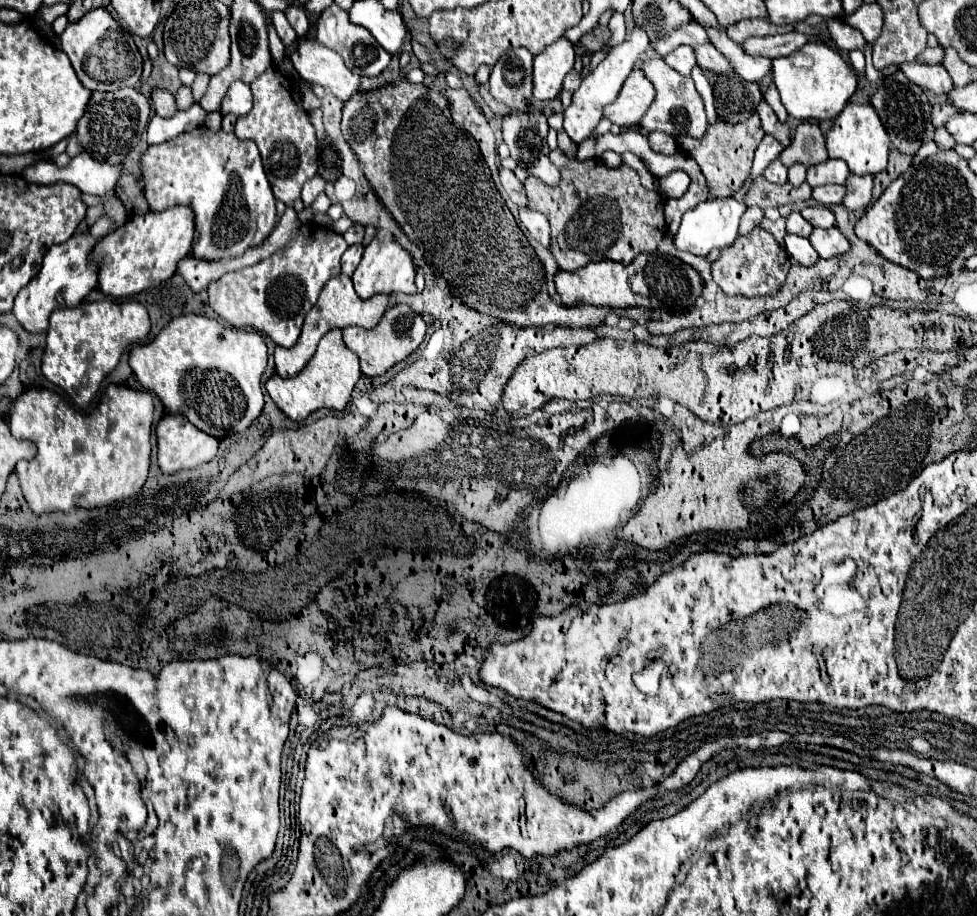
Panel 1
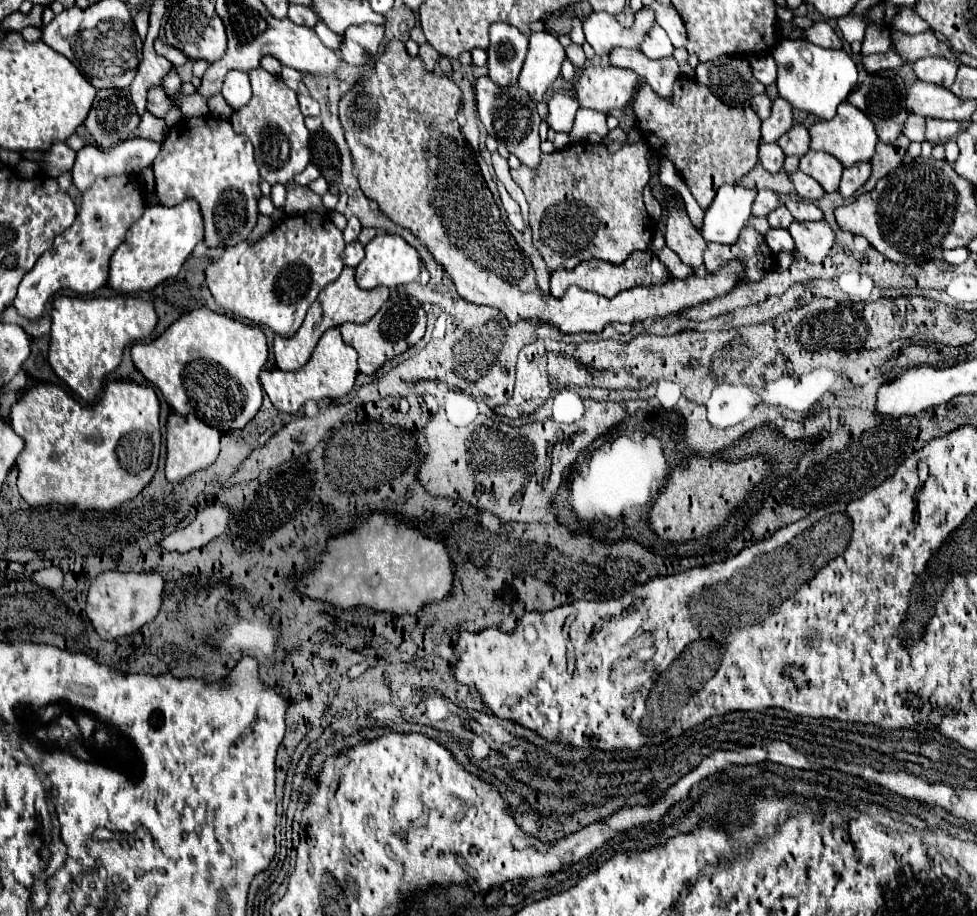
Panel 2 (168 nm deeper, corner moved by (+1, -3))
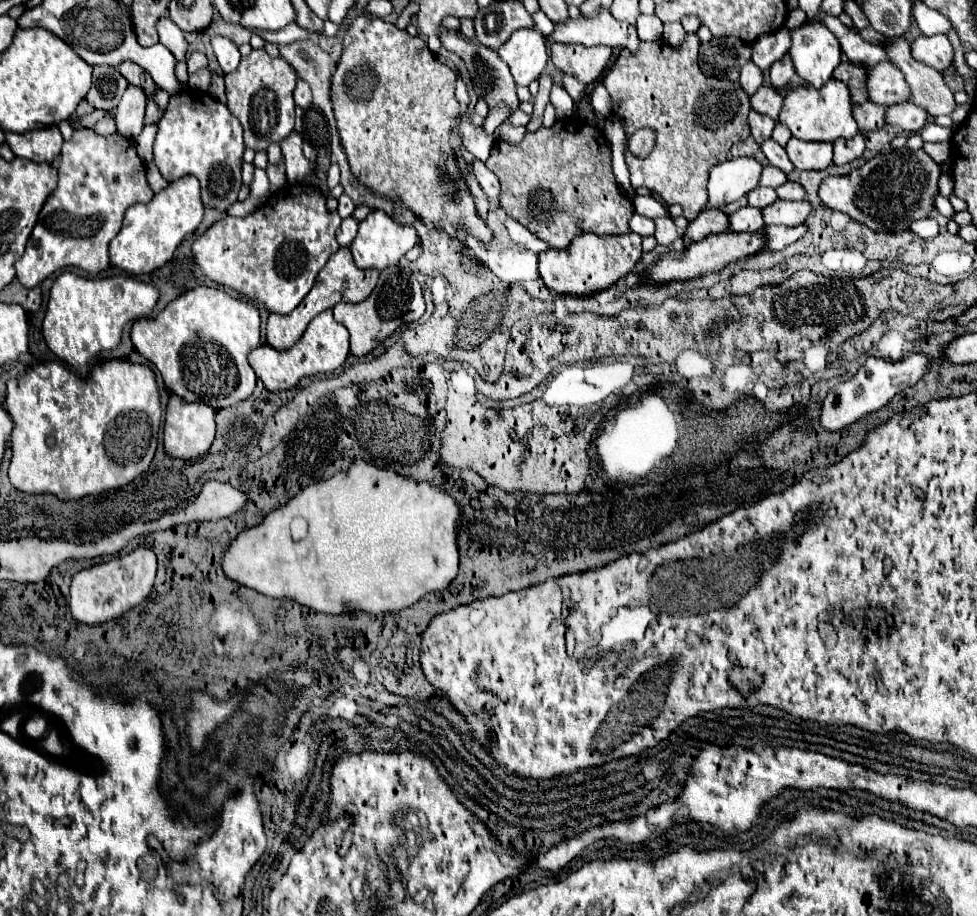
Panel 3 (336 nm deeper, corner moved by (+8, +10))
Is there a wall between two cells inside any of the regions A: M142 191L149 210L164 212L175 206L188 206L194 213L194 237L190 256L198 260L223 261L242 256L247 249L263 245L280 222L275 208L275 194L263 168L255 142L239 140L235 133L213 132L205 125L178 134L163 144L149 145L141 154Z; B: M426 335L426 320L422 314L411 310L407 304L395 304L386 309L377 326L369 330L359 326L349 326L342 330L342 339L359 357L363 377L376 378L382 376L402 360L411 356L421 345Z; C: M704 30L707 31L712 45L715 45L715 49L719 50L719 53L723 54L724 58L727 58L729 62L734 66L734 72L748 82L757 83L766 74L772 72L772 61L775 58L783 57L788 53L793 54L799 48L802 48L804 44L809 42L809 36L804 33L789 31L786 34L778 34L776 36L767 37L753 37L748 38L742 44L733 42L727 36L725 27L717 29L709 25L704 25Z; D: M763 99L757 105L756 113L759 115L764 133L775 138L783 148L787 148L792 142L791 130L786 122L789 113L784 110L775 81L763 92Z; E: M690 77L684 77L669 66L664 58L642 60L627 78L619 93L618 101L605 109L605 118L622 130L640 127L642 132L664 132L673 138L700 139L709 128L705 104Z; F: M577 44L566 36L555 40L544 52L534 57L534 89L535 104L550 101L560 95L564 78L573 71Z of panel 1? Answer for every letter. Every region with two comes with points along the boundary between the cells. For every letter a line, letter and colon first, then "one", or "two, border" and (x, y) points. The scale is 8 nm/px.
A: one
B: one
C: two, border (741, 44), (742, 49), (749, 55), (760, 55), (767, 57), (771, 61)
D: two, border (764, 98), (774, 113), (781, 120), (785, 121)
E: two, border (639, 68), (652, 83), (655, 90), (654, 99), (640, 121), (641, 127)
F: one

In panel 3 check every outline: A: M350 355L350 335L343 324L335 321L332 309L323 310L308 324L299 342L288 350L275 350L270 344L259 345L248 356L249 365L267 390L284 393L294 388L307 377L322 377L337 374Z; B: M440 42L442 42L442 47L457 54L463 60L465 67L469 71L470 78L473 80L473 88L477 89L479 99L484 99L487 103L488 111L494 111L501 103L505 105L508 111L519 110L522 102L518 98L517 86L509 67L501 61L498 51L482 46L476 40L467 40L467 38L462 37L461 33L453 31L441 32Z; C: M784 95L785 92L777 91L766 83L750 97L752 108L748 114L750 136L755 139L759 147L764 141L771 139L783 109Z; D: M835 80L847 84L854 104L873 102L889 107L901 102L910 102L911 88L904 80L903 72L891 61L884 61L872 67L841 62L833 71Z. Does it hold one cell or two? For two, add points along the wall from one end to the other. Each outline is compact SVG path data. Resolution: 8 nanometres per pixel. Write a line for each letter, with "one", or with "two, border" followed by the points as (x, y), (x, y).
A: one
B: one
C: two, border (752, 109), (768, 115), (776, 122)
D: two, border (866, 67), (866, 89), (869, 100)

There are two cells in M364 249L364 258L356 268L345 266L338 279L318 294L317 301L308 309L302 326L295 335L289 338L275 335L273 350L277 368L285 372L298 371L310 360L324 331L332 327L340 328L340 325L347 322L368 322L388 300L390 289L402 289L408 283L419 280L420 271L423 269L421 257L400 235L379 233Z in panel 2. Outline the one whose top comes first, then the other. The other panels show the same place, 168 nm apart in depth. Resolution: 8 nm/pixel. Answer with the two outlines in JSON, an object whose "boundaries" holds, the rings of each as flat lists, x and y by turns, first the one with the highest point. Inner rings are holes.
{"boundaries":[[[379,233,374,239,364,246,365,255,355,268,355,281,362,289,375,289,376,287,388,287,390,289,402,289,408,283,419,280,419,274,423,269,423,263,418,251,408,245,400,235,392,233]],[[345,266,338,279,318,294,317,301,314,301,314,304,308,309,302,326,295,335,289,338,275,335,273,350,276,357,276,367,285,372,298,371,310,360,310,356,324,331,332,327,340,328,340,325,347,322,358,324,368,322,388,300,389,294,390,288,383,286,369,290,362,289,355,281,355,268]]]}

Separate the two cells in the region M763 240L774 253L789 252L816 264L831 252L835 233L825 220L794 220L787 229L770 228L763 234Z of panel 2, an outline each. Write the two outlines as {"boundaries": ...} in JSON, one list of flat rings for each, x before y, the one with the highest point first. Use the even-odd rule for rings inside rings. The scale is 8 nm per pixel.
{"boundaries":[[[794,220,787,226,787,232,794,240,796,255,810,263,821,262,834,246,835,233,825,220]],[[770,228,767,233,763,234,763,240,767,248,770,248,774,253,789,252,796,254,794,240,792,240,792,236,790,236,790,232,787,232,787,229]]]}

